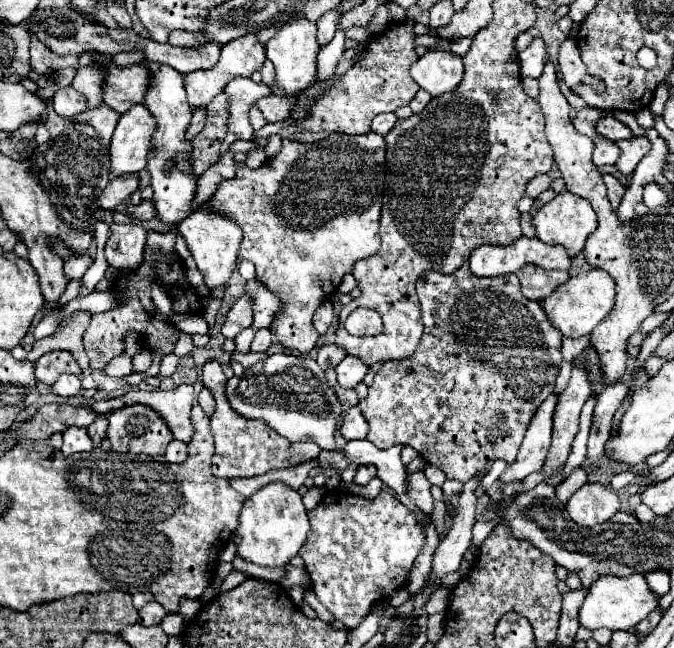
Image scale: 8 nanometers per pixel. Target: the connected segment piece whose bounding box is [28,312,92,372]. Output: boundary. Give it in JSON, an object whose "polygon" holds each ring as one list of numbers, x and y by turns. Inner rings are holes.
{"polygon":[[74,312,70,318,66,318,62,322,62,326,52,336,46,336,46,338,34,342,32,350,28,352,28,360,36,362,44,352,68,350,68,352,74,354,74,358,78,360,80,368,84,372,88,372,90,366,88,366,88,356,86,356,84,346,82,346,82,334,86,332,90,320,92,320,92,314,88,314,88,312]]}

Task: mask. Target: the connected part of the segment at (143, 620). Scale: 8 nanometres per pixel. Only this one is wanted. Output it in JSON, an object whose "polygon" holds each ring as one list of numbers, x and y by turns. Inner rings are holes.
{"polygon":[[152,600,150,604,144,604,144,608,140,608,138,612,138,622,142,626,154,626,154,624,160,624,160,620,166,616,162,604,156,604,156,600]]}

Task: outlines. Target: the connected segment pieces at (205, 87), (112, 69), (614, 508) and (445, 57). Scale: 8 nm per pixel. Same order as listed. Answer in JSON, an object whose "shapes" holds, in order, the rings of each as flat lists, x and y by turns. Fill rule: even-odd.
{"shapes":[[[248,34,244,38,232,40,226,46,222,46,222,56,218,60,218,64,210,70,196,70,184,76,184,84,186,84,186,92,188,92,188,102,196,108,196,106,208,106,212,102,212,98,216,94,220,94,224,90,224,86,236,78,236,76,250,76,252,72,260,70,266,62,266,46,260,44,256,40,256,34]],[[96,54,96,62,102,62,108,68,106,86,104,86,106,106,116,110,118,114,124,114,130,106,144,102,144,96,152,80,152,74,144,64,132,64,132,66,118,68,104,54]],[[584,484,566,504,568,516,580,526,596,526,606,522,620,510,618,496,602,484]],[[428,50,412,64,410,74,430,96,442,96,460,84,464,76,464,62,452,52]]]}

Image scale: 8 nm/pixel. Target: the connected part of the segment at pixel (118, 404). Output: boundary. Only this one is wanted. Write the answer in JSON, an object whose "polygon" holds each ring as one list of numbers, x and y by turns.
{"polygon":[[182,384,174,390,130,390,122,398,110,398,90,404,92,412,108,414,132,404,144,404,156,410,166,426,172,430,176,440,188,442,192,438,192,424,190,424,190,410,194,402,194,390,190,384]]}

